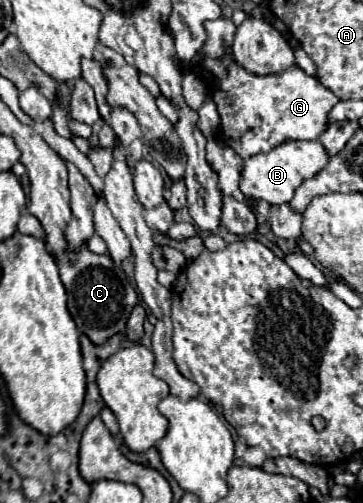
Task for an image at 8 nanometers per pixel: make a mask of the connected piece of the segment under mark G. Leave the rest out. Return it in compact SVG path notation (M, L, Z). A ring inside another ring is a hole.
M237 62L227 68L225 80L215 80L213 100L221 116L221 132L227 146L241 158L251 158L287 140L315 140L327 128L327 110L339 102L317 78L307 76L299 66L283 74L255 76L245 72Z

